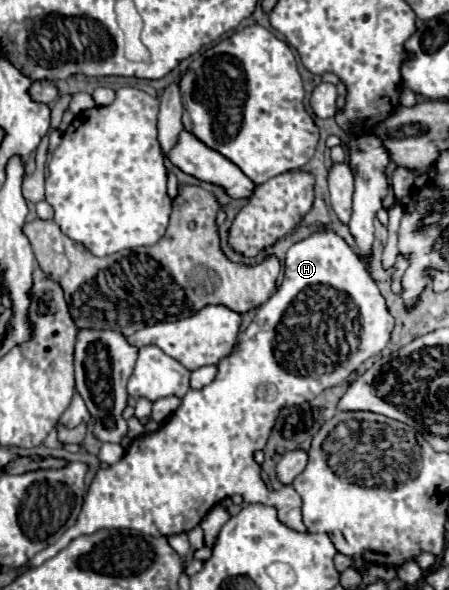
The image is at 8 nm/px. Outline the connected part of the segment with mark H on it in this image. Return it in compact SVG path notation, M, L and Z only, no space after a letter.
M322 230L294 244L286 254L286 272L282 284L272 294L272 298L256 310L254 320L240 334L236 350L218 362L216 378L202 390L188 390L178 410L172 412L156 432L134 438L120 462L110 468L100 468L88 488L76 526L68 528L58 542L36 554L26 564L26 568L40 566L44 560L62 550L70 540L82 534L92 534L100 528L132 528L148 536L190 532L202 522L212 506L234 494L240 494L246 504L264 504L276 508L280 522L296 532L306 534L308 530L300 516L300 496L292 486L268 490L260 478L260 466L254 462L254 452L266 446L272 426L284 406L312 400L322 390L348 380L368 358L386 348L392 328L394 318L386 308L376 280L370 276L360 256L338 234Z

